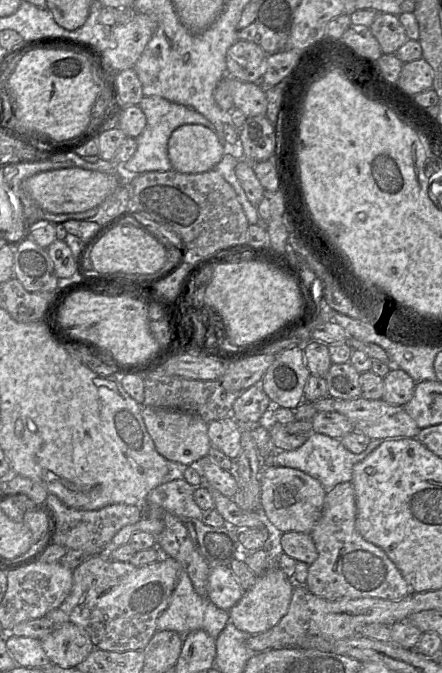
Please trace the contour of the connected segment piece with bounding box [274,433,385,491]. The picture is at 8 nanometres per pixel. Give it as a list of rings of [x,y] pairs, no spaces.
[[[312,433],[299,448],[291,451],[276,451],[274,453],[275,466],[298,469],[318,480],[328,491],[340,483],[351,482],[354,465],[365,459],[384,440],[371,440],[363,452],[353,454],[342,445],[340,439],[331,438],[320,433]]]

